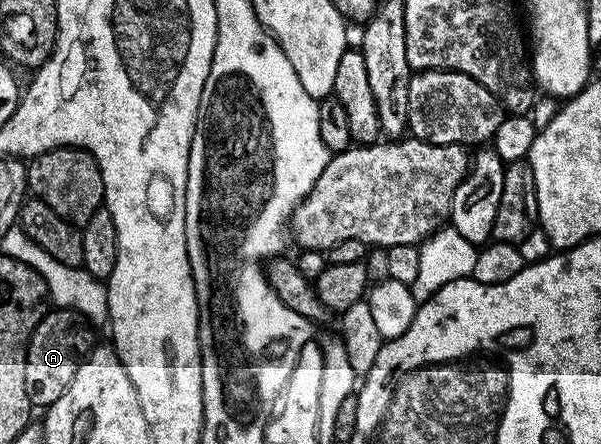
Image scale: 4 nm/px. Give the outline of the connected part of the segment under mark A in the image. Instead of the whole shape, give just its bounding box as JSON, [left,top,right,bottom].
[25,309,93,408]

